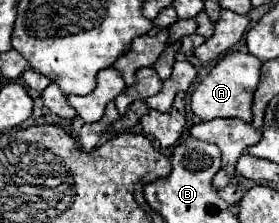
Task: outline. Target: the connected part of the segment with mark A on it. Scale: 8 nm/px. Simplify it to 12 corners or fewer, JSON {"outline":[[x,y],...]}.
{"outline":[[227,52],[193,90],[201,120],[251,122],[261,60]]}

